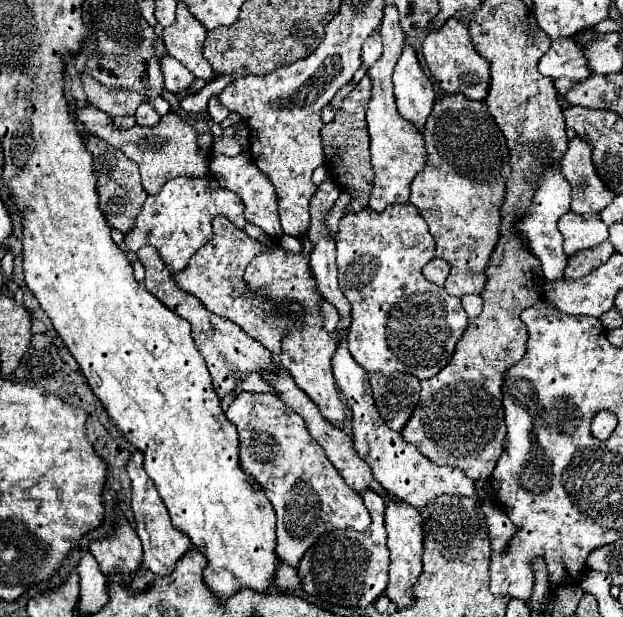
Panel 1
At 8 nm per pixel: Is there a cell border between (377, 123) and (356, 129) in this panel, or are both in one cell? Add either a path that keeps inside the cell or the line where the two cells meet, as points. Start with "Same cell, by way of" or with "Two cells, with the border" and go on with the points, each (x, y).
Two cells, with the border (367, 75), (371, 79), (372, 88), (371, 100), (367, 104), (365, 120), (370, 138), (370, 159), (374, 170), (374, 180), (368, 207)

